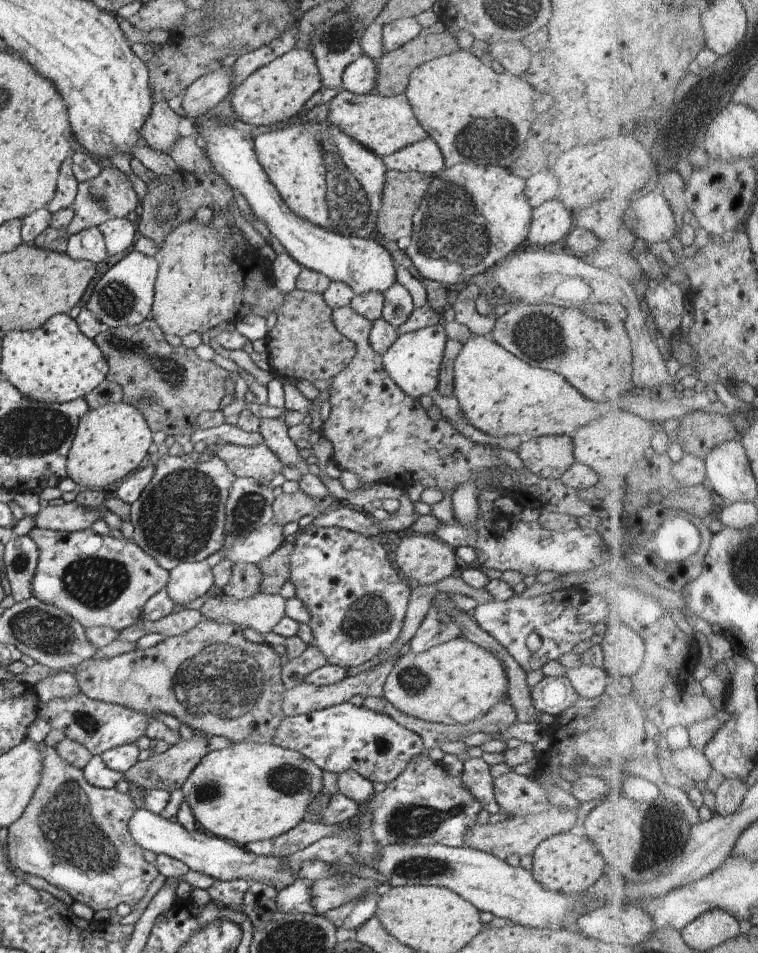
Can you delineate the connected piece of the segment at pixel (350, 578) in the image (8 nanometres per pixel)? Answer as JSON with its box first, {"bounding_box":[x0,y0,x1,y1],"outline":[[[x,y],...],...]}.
{"bounding_box":[290,527,411,669],"outline":[[[310,527],[304,530],[297,538],[297,541],[295,542],[294,552],[292,552],[292,556],[290,556],[290,581],[292,582],[292,584],[294,584],[296,588],[295,596],[302,600],[304,604],[306,604],[306,608],[308,608],[308,612],[310,612],[310,616],[312,616],[312,618],[310,618],[309,626],[312,629],[312,636],[314,636],[314,640],[312,640],[311,645],[316,646],[316,648],[318,648],[318,650],[320,650],[320,652],[322,652],[322,654],[326,656],[326,660],[328,660],[328,663],[330,665],[342,666],[342,668],[346,669],[352,668],[352,666],[360,666],[360,664],[364,664],[364,662],[372,660],[372,658],[374,658],[374,656],[377,656],[380,652],[388,650],[388,648],[390,648],[390,646],[392,646],[392,644],[397,640],[398,636],[400,636],[402,626],[404,626],[404,616],[406,616],[406,608],[408,608],[408,598],[410,597],[411,588],[399,574],[399,571],[395,568],[395,563],[392,561],[392,559],[393,557],[389,548],[381,545],[379,540],[376,539],[376,537],[372,537],[371,535],[367,536],[365,534],[352,532],[349,530],[342,530],[342,528],[338,527]]]}

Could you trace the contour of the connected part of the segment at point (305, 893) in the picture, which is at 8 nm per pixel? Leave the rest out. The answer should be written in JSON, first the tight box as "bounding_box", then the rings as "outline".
{"bounding_box":[276,878,316,915],"outline":[[[298,878],[290,886],[279,889],[276,895],[278,910],[288,915],[295,913],[316,915],[312,906],[312,898],[310,898],[310,886],[312,886],[312,880]]]}

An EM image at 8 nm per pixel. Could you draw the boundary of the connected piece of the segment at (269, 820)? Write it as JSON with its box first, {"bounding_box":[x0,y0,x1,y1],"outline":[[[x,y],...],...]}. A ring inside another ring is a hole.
{"bounding_box":[181,742,325,847],"outline":[[[239,742],[206,753],[193,768],[181,790],[201,830],[245,847],[256,841],[270,840],[286,834],[309,818],[306,810],[310,802],[324,794],[322,790],[325,791],[325,788],[322,786],[320,768],[300,752],[274,744]]]}

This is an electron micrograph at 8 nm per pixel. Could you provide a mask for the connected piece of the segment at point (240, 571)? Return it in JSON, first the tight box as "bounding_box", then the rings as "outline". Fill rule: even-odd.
{"bounding_box":[222,563,262,600],"outline":[[[235,563],[228,584],[222,589],[222,594],[236,597],[237,600],[252,598],[262,593],[262,572],[257,564]]]}

